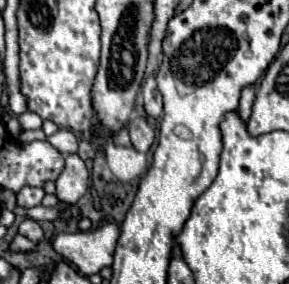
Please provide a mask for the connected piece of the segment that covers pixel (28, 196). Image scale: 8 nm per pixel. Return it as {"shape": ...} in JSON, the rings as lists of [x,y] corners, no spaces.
{"shape":[[[26,186],[18,192],[18,198],[16,198],[16,204],[22,206],[22,208],[32,208],[32,206],[38,206],[44,198],[44,190],[42,188],[32,188],[32,186]]]}

